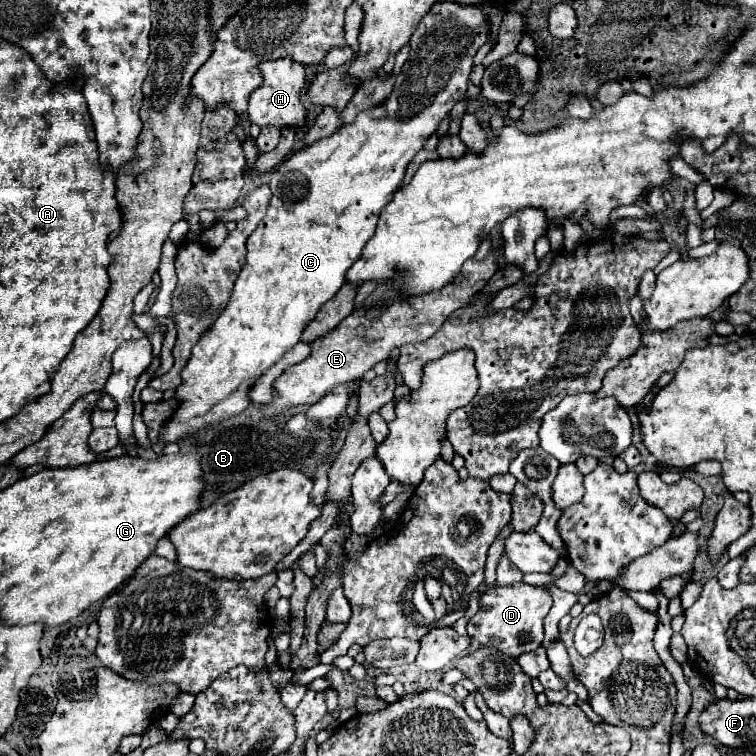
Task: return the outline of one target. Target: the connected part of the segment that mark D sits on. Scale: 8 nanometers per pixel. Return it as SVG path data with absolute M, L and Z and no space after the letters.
M513 583L511 587L491 587L481 595L479 611L469 619L469 635L485 647L497 647L499 651L519 657L521 653L535 651L541 647L543 631L541 623L553 605L553 597L545 587L535 587L527 583Z

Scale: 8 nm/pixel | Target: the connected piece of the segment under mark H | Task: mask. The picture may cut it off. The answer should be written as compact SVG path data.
M277 59L277 61L265 61L259 65L263 73L263 83L253 91L249 99L249 121L259 127L277 127L277 129L303 129L307 121L307 109L301 103L301 95L305 89L305 67L291 59Z

